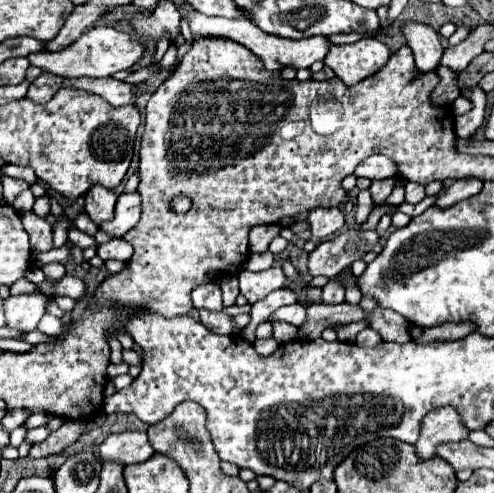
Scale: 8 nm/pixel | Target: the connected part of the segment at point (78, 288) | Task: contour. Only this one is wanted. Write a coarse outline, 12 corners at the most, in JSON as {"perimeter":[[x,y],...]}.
{"perimeter":[[66,274],[56,282],[58,296],[86,296],[86,284],[80,278]]}

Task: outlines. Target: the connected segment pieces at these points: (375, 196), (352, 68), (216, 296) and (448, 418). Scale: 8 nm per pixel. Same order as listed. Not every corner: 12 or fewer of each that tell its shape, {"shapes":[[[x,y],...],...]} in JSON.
{"shapes":[[[394,178],[374,180],[370,186],[374,204],[382,204],[394,188]],[[376,38],[332,46],[324,58],[346,86],[378,72],[390,50]],[[216,284],[192,290],[194,308],[222,310],[222,292]],[[454,408],[430,410],[420,424],[416,456],[432,458],[436,446],[466,438]]]}

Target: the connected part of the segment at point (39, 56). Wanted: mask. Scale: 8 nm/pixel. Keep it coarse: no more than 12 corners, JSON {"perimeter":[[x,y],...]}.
{"perimeter":[[110,26],[28,60],[64,78],[130,70],[146,48]]}

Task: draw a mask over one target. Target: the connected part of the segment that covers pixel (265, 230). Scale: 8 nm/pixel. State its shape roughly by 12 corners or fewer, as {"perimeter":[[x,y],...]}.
{"perimeter":[[256,226],[250,230],[250,250],[266,252],[280,226]]}

